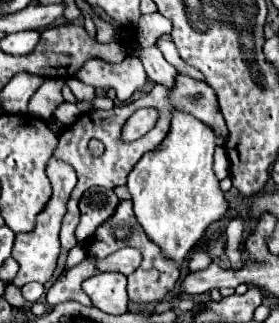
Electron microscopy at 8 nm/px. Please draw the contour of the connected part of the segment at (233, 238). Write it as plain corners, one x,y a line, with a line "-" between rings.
236,218
228,224
226,228
226,234
228,234
228,258
232,262
232,268
240,266
240,244
242,244
242,232
244,232
244,226
242,226
242,220

